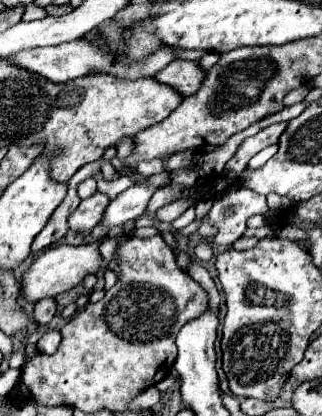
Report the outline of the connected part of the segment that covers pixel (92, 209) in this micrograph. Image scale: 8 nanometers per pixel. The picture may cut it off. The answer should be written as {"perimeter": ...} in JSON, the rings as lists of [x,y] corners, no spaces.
{"perimeter":[[[99,191],[89,199],[83,199],[81,205],[75,209],[75,213],[69,217],[69,229],[73,233],[85,233],[93,229],[101,219],[101,213],[105,211],[107,203],[109,203],[109,197]]]}

